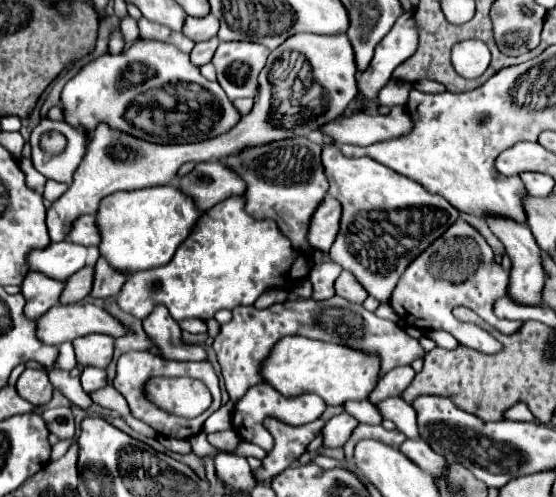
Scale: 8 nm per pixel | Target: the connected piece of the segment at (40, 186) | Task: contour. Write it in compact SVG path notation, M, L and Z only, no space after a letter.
M24 158L24 160L20 162L20 170L24 172L24 176L26 176L26 184L28 184L30 188L34 188L36 192L42 192L42 190L44 190L46 178L32 166L32 162L30 162L28 158Z

